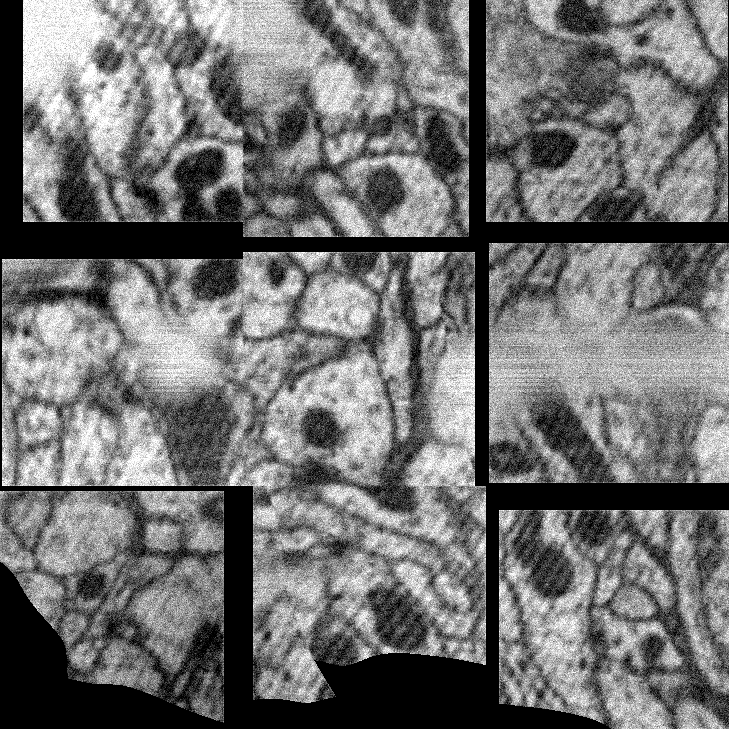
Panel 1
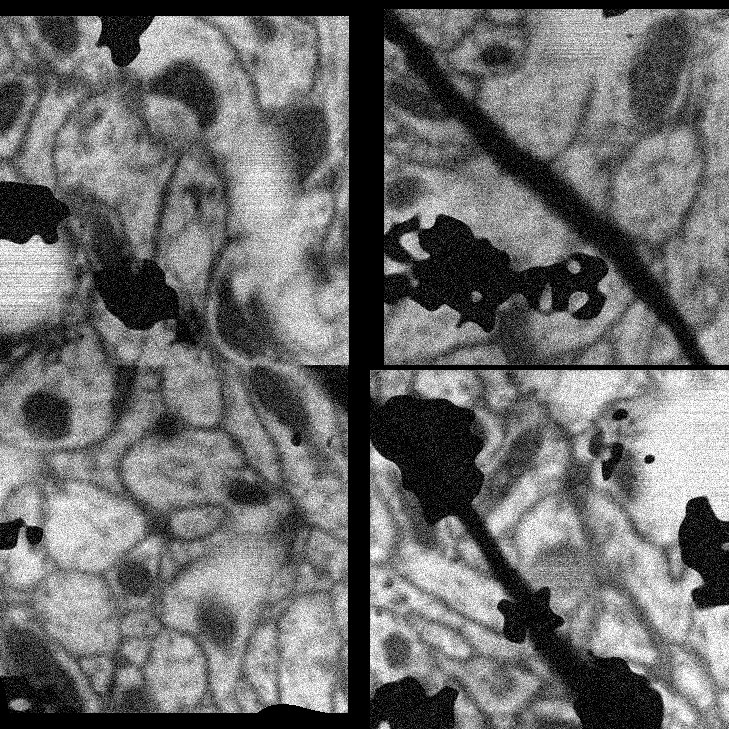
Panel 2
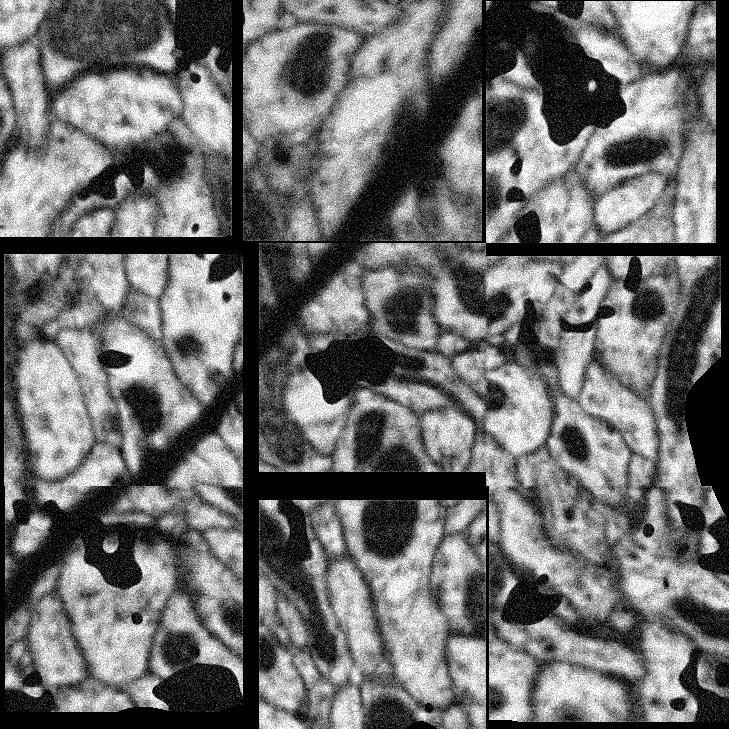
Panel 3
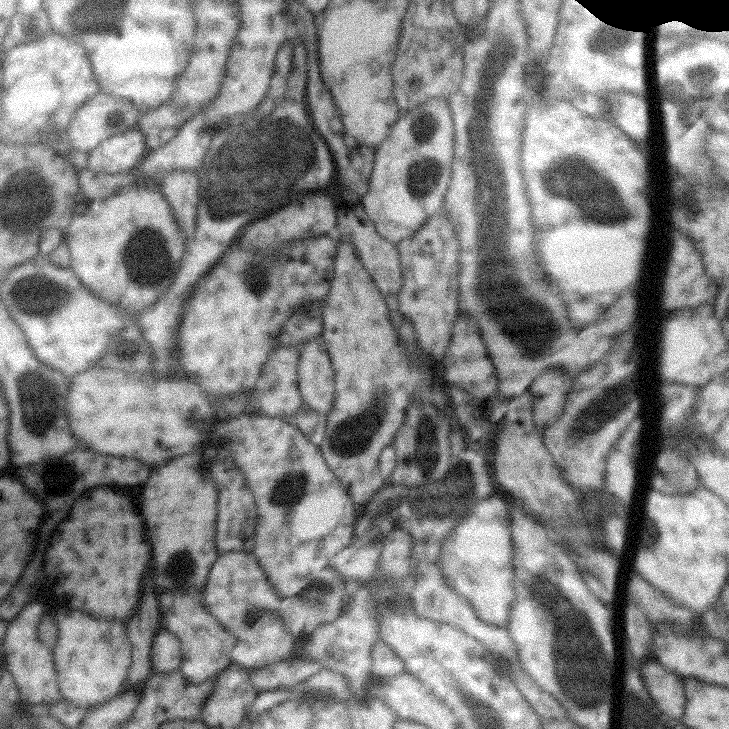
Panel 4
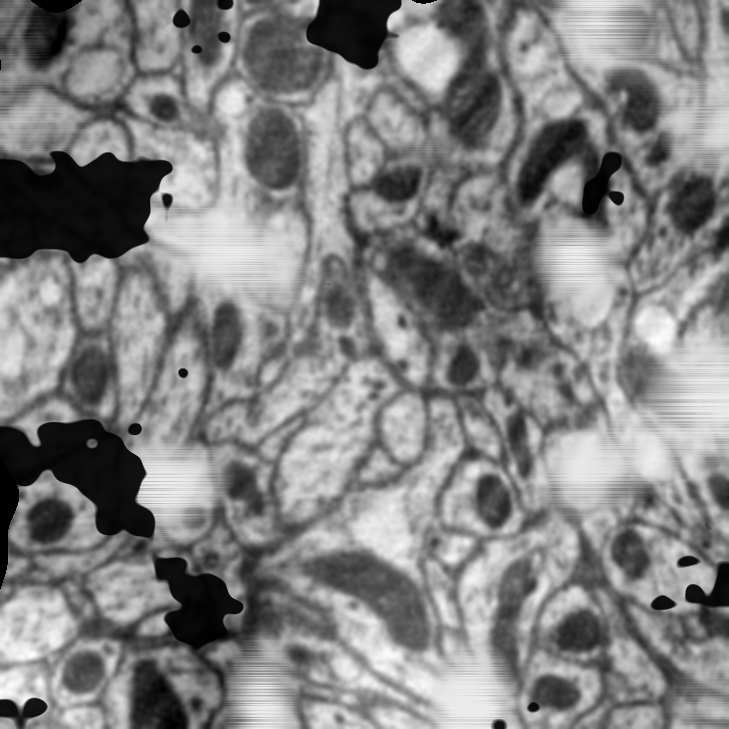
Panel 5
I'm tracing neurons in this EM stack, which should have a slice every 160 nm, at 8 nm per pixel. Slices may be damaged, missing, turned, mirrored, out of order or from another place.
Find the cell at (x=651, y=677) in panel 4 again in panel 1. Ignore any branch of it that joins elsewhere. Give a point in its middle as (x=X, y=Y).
(x=629, y=602)

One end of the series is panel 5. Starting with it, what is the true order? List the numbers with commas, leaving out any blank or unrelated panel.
5, 2, 1, 3, 4

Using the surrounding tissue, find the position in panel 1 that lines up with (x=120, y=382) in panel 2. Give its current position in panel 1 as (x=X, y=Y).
(x=390, y=393)

